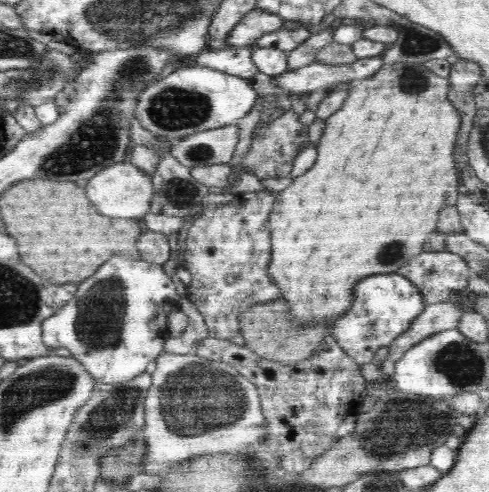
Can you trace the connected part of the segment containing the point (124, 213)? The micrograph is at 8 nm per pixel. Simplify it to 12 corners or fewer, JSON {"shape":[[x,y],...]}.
{"shape":[[124,160],[87,182],[96,210],[110,218],[150,213],[152,179]]}

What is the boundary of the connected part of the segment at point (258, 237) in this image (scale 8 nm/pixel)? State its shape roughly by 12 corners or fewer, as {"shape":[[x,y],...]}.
{"shape":[[266,189],[182,234],[185,296],[215,338],[282,296],[268,278]]}

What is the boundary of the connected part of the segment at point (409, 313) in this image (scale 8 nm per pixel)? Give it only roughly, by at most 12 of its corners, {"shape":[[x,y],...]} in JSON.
{"shape":[[399,272],[355,286],[330,333],[359,366],[424,310]]}

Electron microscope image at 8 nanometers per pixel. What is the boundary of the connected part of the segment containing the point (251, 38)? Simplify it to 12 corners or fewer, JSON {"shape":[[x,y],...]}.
{"shape":[[256,8],[226,38],[232,47],[250,47],[280,30],[278,14]]}

